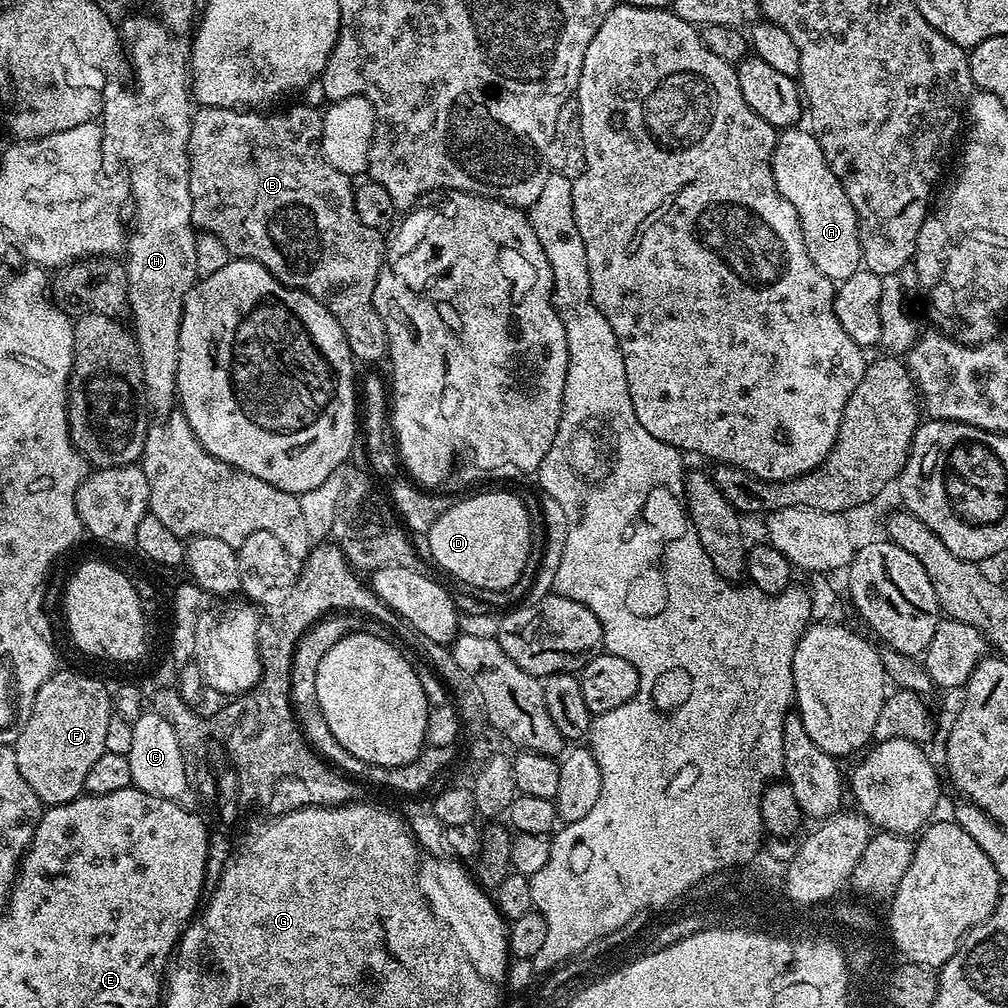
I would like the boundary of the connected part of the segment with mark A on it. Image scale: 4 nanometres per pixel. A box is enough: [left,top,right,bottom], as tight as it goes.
[772,126,861,282]

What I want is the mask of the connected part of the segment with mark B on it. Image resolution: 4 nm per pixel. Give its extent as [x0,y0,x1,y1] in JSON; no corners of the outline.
[188,104,388,364]

